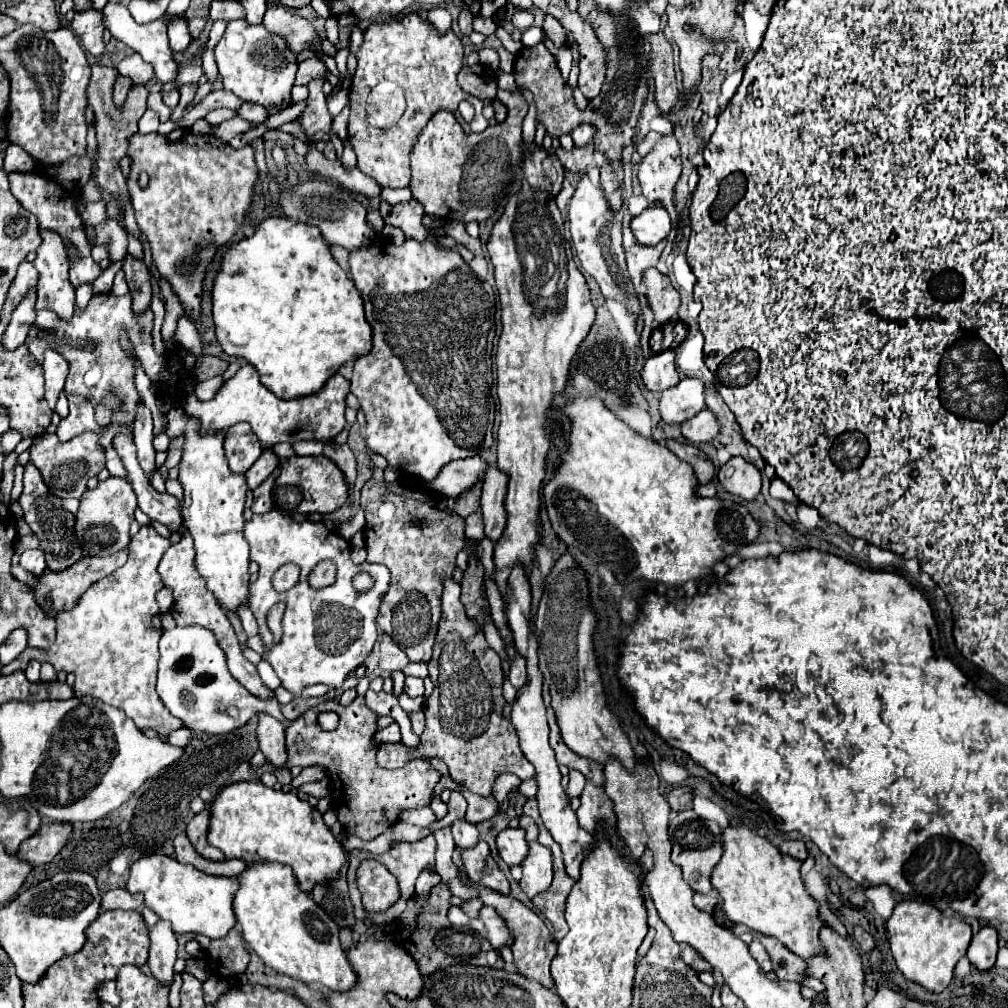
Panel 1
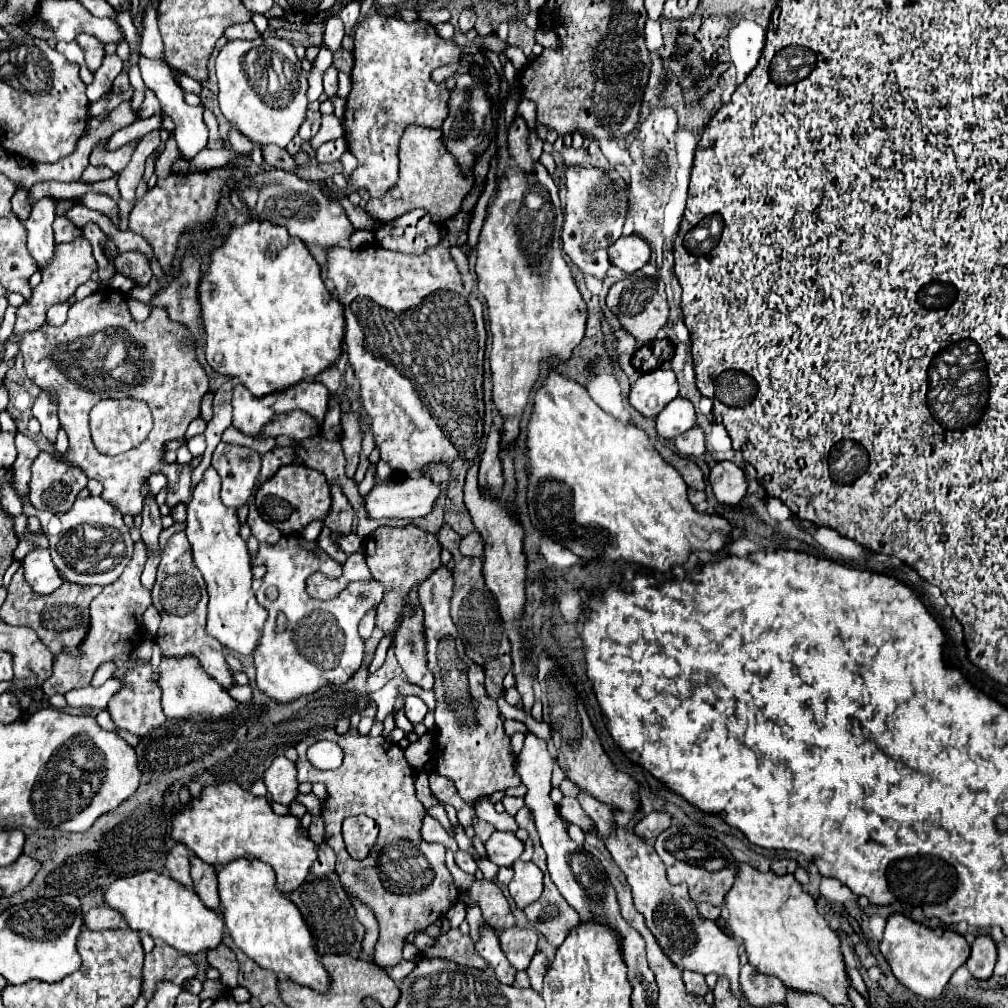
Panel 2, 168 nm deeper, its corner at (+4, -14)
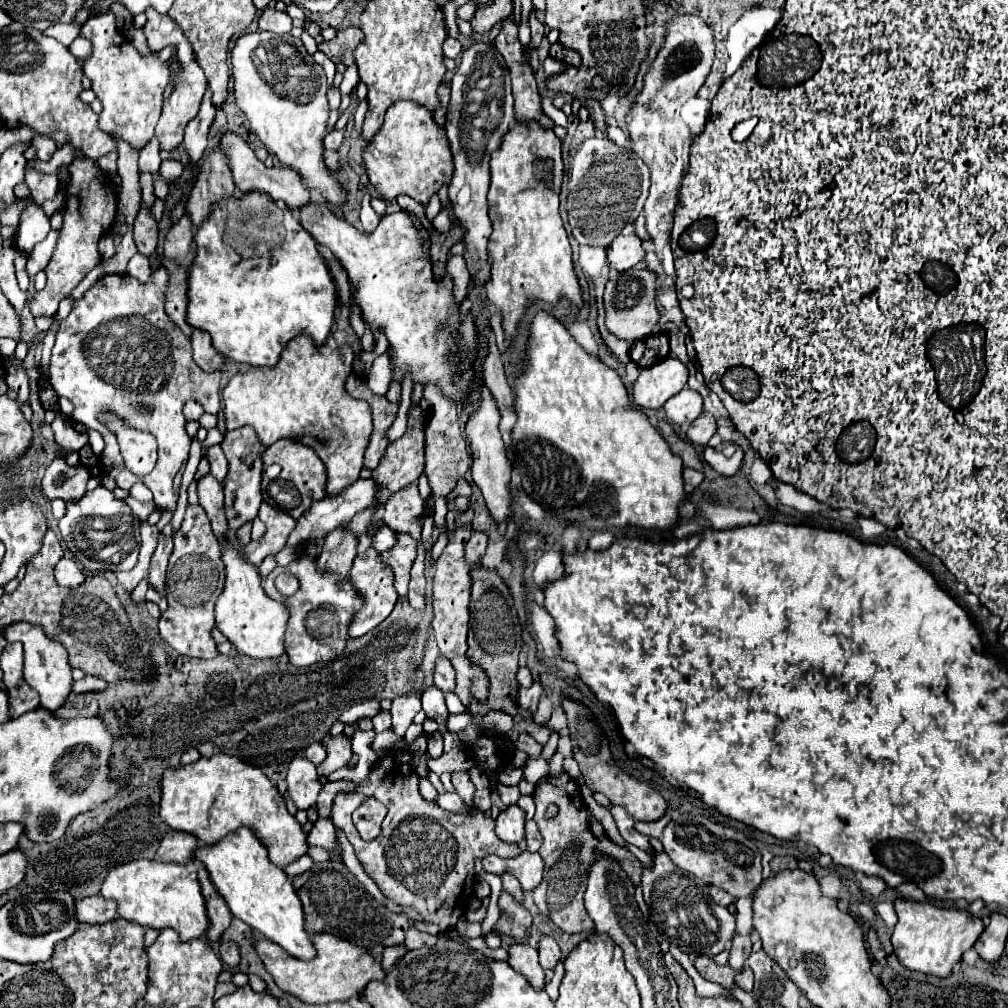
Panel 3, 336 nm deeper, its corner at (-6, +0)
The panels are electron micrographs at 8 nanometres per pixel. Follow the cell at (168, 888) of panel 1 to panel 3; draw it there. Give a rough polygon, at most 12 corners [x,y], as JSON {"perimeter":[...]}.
{"perimeter":[[151,859],[101,887],[119,917],[183,941],[209,929],[197,873]]}

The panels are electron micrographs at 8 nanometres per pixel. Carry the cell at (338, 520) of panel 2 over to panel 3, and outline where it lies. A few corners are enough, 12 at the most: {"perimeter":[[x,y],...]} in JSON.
{"perimeter":[[339,525],[325,537],[319,569],[347,577],[359,539]]}

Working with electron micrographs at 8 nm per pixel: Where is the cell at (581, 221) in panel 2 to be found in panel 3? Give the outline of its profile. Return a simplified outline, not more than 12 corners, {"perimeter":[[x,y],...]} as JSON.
{"perimeter":[[587,139],[569,171],[579,245],[609,247],[643,209],[649,169]]}

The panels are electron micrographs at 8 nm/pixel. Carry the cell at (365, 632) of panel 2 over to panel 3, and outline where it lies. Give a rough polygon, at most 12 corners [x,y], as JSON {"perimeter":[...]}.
{"perimeter":[[369,547],[353,561],[349,577],[363,609],[349,637],[377,627],[395,607],[391,569]]}

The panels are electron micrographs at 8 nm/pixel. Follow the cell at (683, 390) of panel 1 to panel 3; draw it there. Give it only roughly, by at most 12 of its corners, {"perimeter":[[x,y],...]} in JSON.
{"perimeter":[[683,389],[665,403],[665,413],[677,425],[703,413],[703,397]]}

